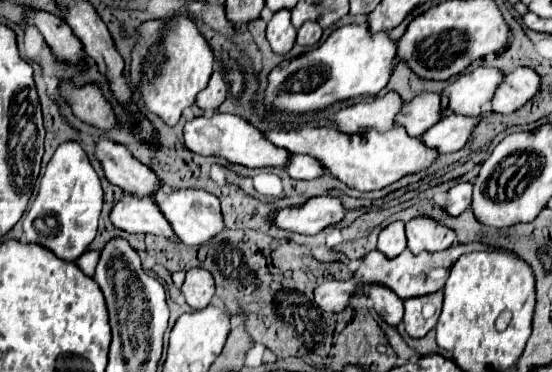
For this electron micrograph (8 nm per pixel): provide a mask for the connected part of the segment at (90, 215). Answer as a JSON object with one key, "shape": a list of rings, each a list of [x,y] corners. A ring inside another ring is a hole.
{"shape":[[[64,142],[54,152],[52,160],[46,166],[44,178],[40,182],[38,196],[24,216],[24,236],[26,242],[40,244],[54,252],[66,262],[80,258],[98,230],[98,218],[102,210],[102,186],[100,178],[94,172],[86,152],[78,142]]]}

